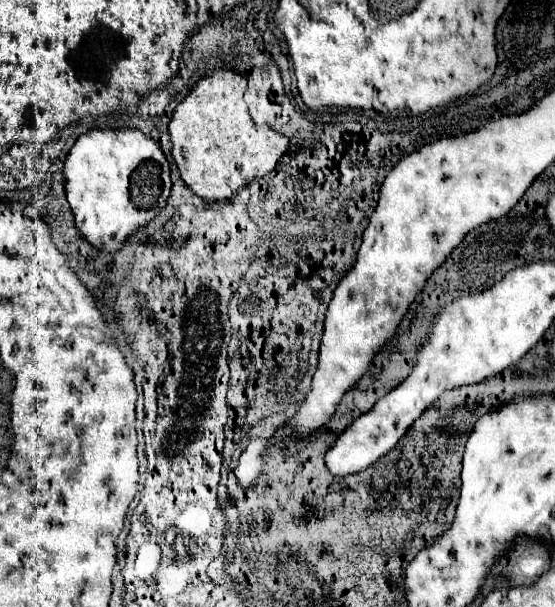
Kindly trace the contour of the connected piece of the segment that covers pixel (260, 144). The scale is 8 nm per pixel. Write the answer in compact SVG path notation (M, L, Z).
M214 69L208 71L194 89L186 95L186 99L174 109L172 121L168 125L170 141L172 141L172 155L180 169L180 175L184 183L202 199L206 201L220 201L230 199L236 195L240 187L250 183L254 177L270 173L278 159L288 149L288 137L274 133L270 127L262 125L256 127L248 115L248 105L244 103L242 95L246 89L246 79L240 73L234 73L230 69Z

